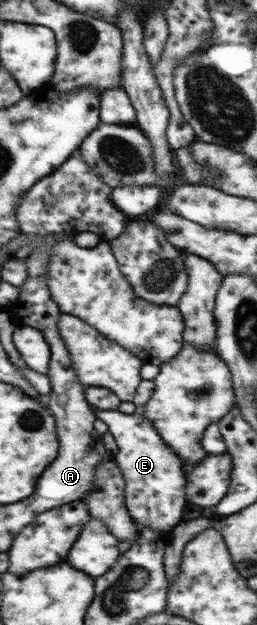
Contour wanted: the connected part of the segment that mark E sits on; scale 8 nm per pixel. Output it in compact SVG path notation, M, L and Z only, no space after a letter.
M117 409L93 411L97 418L106 423L118 444L114 459L124 477L125 503L130 517L140 526L170 533L181 522L184 507L189 505L186 501L186 472L180 457L165 445L156 427L144 419L140 409L132 415L124 415Z

